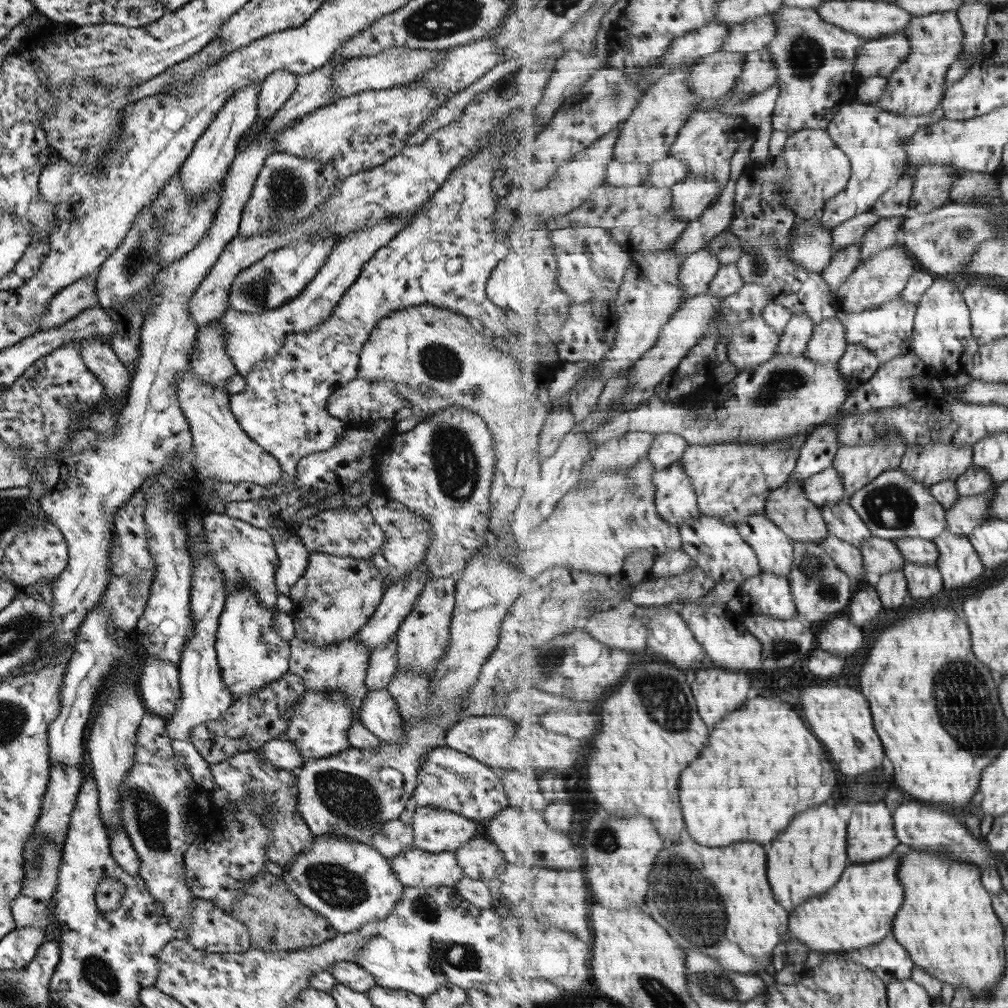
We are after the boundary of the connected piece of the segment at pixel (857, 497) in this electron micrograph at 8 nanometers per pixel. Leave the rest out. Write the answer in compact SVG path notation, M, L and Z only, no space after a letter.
M898 467L883 472L867 487L855 492L849 504L859 513L872 534L879 538L892 541L911 537L935 540L948 528L947 510L937 502L930 488L925 485Z

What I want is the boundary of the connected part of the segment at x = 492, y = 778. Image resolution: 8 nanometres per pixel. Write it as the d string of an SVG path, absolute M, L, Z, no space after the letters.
M445 745L430 748L424 754L411 797L417 807L440 808L482 824L508 806L496 771Z

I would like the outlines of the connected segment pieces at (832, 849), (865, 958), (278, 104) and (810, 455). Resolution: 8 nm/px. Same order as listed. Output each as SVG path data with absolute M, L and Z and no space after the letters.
M823 804L795 816L791 828L767 847L767 880L773 886L775 898L789 910L789 914L795 906L803 906L807 899L823 895L823 892L826 894L850 866L848 821L843 820L833 806Z
M893 935L882 943L851 951L848 955L850 960L875 972L887 985L911 979L911 970L915 966L910 952Z
M277 70L265 76L257 94L256 118L263 120L278 111L293 94L297 74L286 70Z
M833 424L820 426L817 432L811 434L807 444L801 450L795 473L788 481L797 481L803 484L811 476L833 467L839 448L839 434Z

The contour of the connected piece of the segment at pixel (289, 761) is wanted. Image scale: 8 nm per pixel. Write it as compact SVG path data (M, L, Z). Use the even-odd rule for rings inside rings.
M283 738L271 739L264 742L256 751L258 758L264 758L275 768L286 769L293 772L305 762L300 752L295 748L294 742Z

